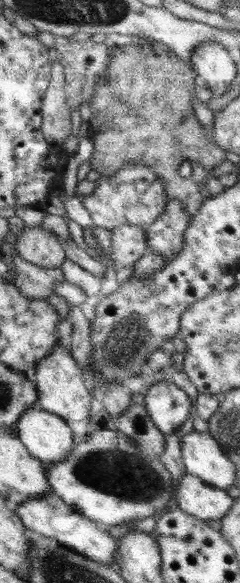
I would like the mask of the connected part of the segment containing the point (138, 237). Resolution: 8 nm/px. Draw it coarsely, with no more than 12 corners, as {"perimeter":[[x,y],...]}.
{"perimeter":[[144,227],[111,231],[114,269],[136,262],[148,247]]}

